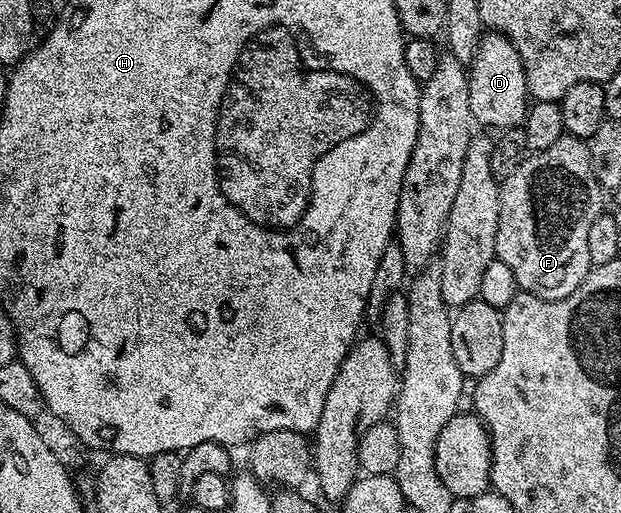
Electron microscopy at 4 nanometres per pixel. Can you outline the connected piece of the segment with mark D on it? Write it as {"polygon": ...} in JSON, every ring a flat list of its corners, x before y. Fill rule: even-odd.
{"polygon":[[486,32,475,51,475,59,467,67,469,74,469,98,471,115,478,126,486,125,486,130,504,131,520,126,525,119,525,110,531,104,527,79,519,51,501,33]]}

